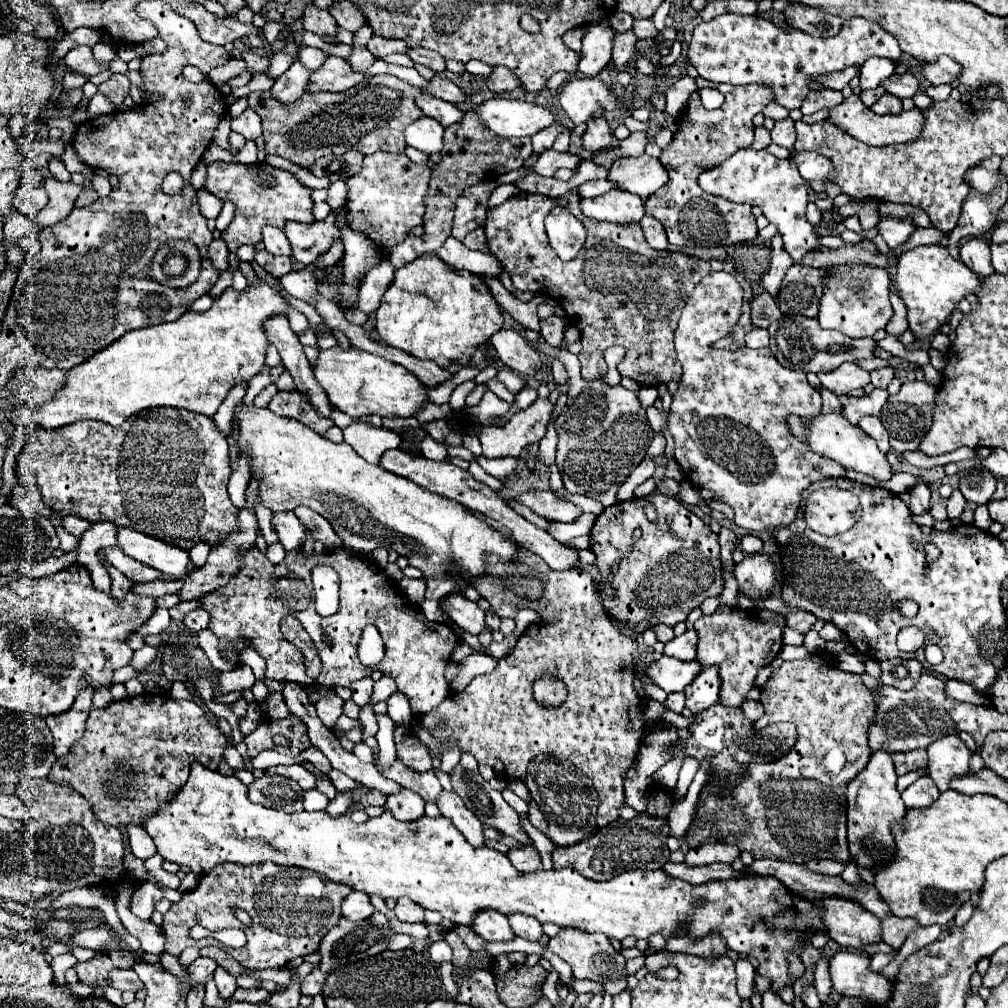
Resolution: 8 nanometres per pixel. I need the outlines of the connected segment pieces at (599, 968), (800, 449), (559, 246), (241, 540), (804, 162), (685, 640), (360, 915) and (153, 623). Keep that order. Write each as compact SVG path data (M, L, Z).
M563 928L555 938L549 940L547 950L561 956L573 968L573 974L579 980L607 982L607 980L627 978L627 972L625 972L625 962L627 960L619 950L615 950L615 946L609 942L609 938L605 934L585 934L581 930Z
M679 334L675 336L675 350L683 366L683 378L673 394L669 432L675 440L675 460L679 462L685 480L711 490L715 500L729 504L735 514L733 522L747 532L771 532L777 526L789 526L799 512L803 490L825 478L845 478L843 466L813 454L785 424L789 414L811 418L821 412L819 392L809 386L805 372L783 368L769 348L753 350L745 346L737 352L715 350L713 346L689 348L689 344L681 344Z
M555 206L548 213L545 228L549 244L561 260L571 260L577 256L587 232L565 206Z
M251 478L247 492L245 492L245 508L241 508L237 512L237 530L233 534L229 534L229 538L221 538L221 542L217 542L217 546L211 548L211 554L205 562L205 566L197 572L193 572L191 576L185 578L185 586L181 588L179 596L181 600L193 600L193 598L203 598L205 594L219 590L219 586L225 586L225 582L229 582L229 578L233 578L233 574L241 568L241 558L245 550L253 550L257 536L259 536L259 524L257 524L257 516L255 516L255 506L261 504L259 494L257 494L257 480Z
M797 152L795 156L791 156L791 160L797 164L799 174L811 182L823 182L829 184L829 174L833 174L833 162L829 162L829 158L825 158L823 154L817 152Z
M689 628L683 636L675 636L671 642L665 644L663 652L679 660L693 660L697 654L697 630Z
M351 892L345 900L343 900L343 916L347 920L365 920L375 912L375 906L371 904L369 896L365 892Z
M157 608L151 618L145 622L137 632L143 636L158 635L165 632L169 627L171 617L167 609Z

